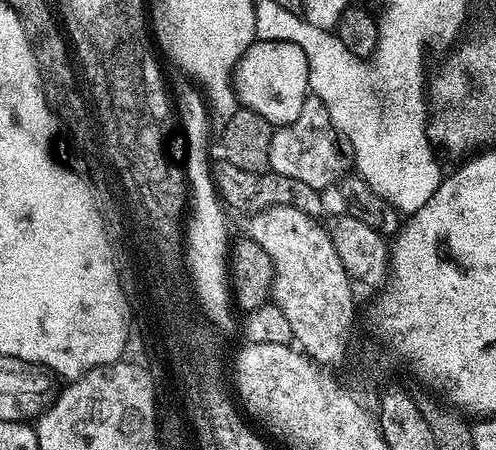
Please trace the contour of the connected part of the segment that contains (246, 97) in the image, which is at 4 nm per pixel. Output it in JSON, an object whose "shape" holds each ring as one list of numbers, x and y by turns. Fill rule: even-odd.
{"shape":[[255,39,232,71,232,87,241,107,252,109,275,126,291,124,303,115,310,92,308,58,292,42]]}

